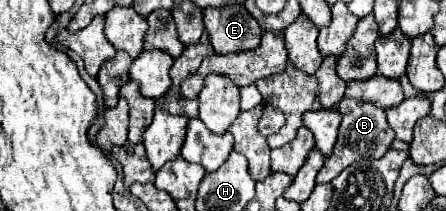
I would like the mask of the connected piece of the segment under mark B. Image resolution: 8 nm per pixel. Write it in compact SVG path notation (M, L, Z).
M344 97L340 103L338 103L338 111L342 113L342 125L340 125L340 133L338 133L338 141L334 145L334 151L330 157L326 157L324 161L324 167L318 171L318 177L316 177L316 183L330 183L334 177L340 175L340 171L344 167L348 167L350 163L354 161L364 161L364 159L380 159L388 149L392 139L394 139L394 131L388 127L388 121L386 121L386 115L384 115L384 109L376 107L376 105L370 105L370 103L364 103L360 99L350 99L350 97Z

